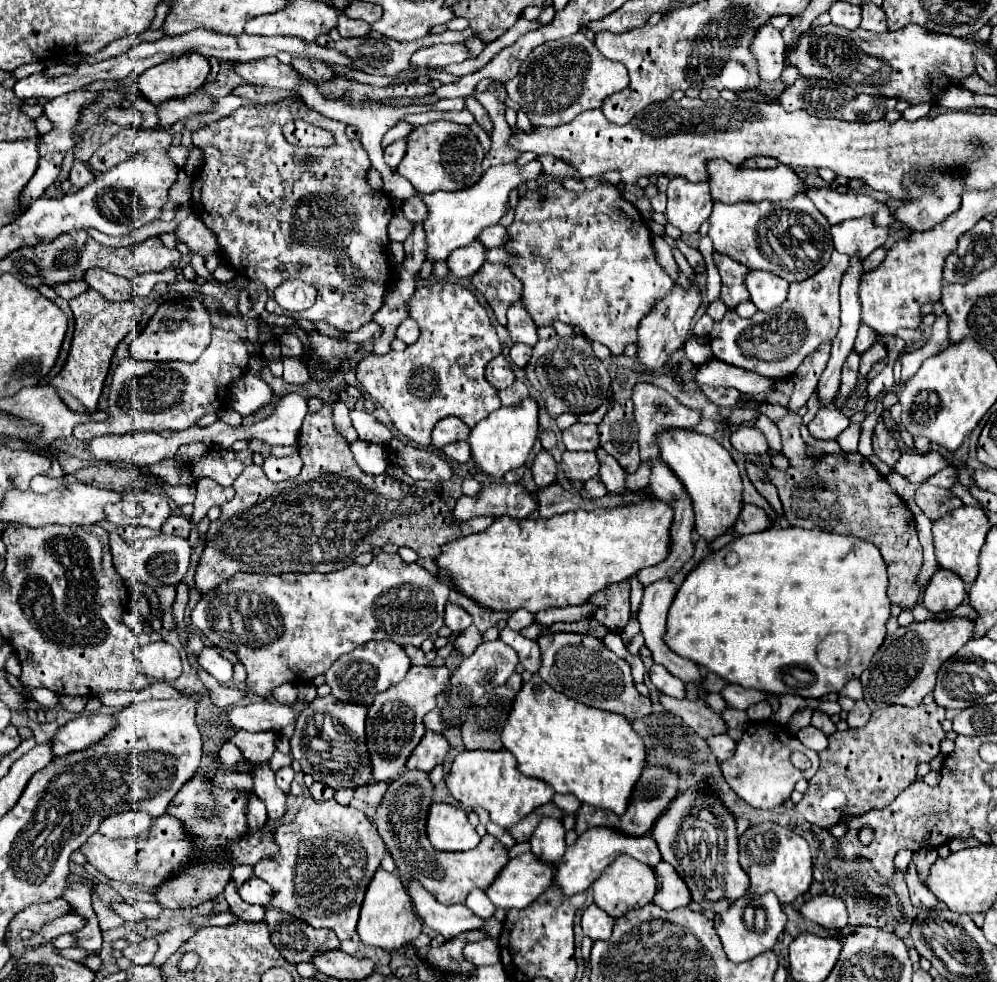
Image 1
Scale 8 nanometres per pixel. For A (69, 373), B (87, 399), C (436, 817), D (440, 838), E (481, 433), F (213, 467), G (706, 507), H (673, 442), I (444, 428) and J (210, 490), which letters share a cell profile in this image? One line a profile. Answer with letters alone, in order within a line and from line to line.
A B
C D
E
F
G H
I
J

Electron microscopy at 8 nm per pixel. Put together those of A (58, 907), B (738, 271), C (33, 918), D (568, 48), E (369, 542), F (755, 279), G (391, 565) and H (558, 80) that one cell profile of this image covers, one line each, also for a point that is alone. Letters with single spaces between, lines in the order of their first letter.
A C
B
D H
E
F
G

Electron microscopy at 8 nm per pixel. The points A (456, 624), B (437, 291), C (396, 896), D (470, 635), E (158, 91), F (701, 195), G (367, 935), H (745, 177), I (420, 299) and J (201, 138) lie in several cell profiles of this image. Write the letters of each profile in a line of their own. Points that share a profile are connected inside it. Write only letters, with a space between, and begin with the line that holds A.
A
B I
C G
D
E
F
H
J

